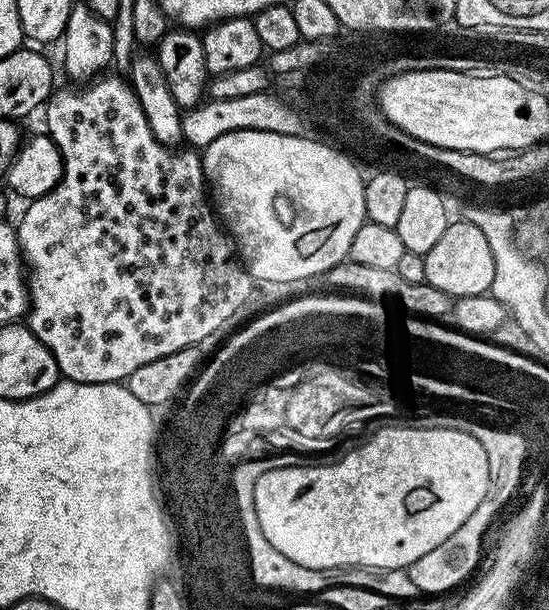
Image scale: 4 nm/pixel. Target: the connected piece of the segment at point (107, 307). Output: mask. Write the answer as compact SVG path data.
M110 75L96 78L86 86L60 87L52 91L51 98L45 105L45 132L55 143L63 159L63 177L59 179L57 186L53 186L53 190L49 190L49 194L28 203L23 217L17 223L19 250L29 273L29 327L34 336L53 354L60 377L78 384L118 384L126 381L127 376L137 370L137 366L145 366L145 362L157 362L157 358L165 358L165 354L202 345L202 340L209 339L222 324L229 323L235 315L238 317L243 304L253 296L251 275L243 267L236 245L225 231L209 199L205 160L198 156L198 151L175 152L179 150L172 150L168 145L157 142L128 81L118 75Z

